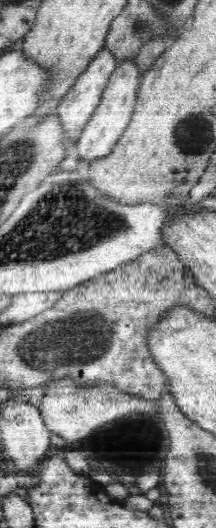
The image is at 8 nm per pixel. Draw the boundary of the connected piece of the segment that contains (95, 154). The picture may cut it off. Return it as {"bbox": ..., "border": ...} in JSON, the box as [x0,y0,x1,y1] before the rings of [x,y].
{"bbox":[74,59,142,164],"border":[[[136,59],[117,65],[108,80],[100,103],[96,106],[94,115],[92,115],[90,121],[84,125],[80,139],[74,146],[76,155],[81,161],[90,164],[93,161],[104,159],[113,152],[115,145],[122,137],[122,133],[125,132],[126,127],[128,127],[128,124],[132,121],[141,77],[142,73],[139,72],[136,66]]]}

